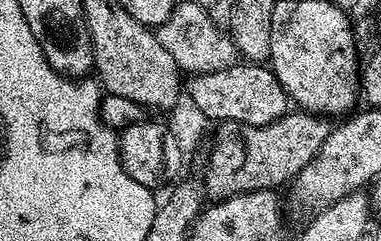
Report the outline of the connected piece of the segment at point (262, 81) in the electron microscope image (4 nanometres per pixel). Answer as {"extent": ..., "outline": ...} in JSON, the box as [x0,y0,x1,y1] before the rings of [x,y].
{"extent":[188,62,288,126],"outline":[[[239,62],[228,70],[191,75],[188,94],[210,122],[231,120],[248,126],[268,126],[285,116],[288,111],[288,97],[284,86],[280,86],[274,73],[262,62]]]}

